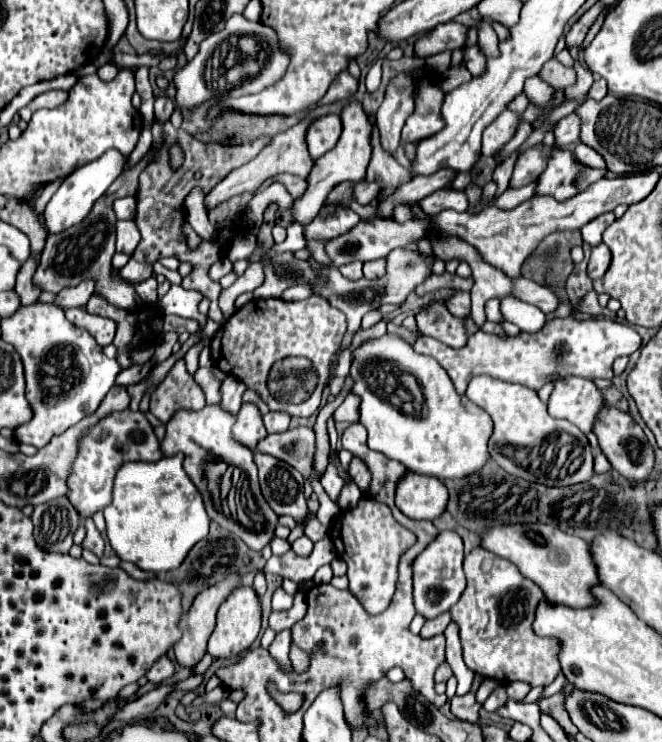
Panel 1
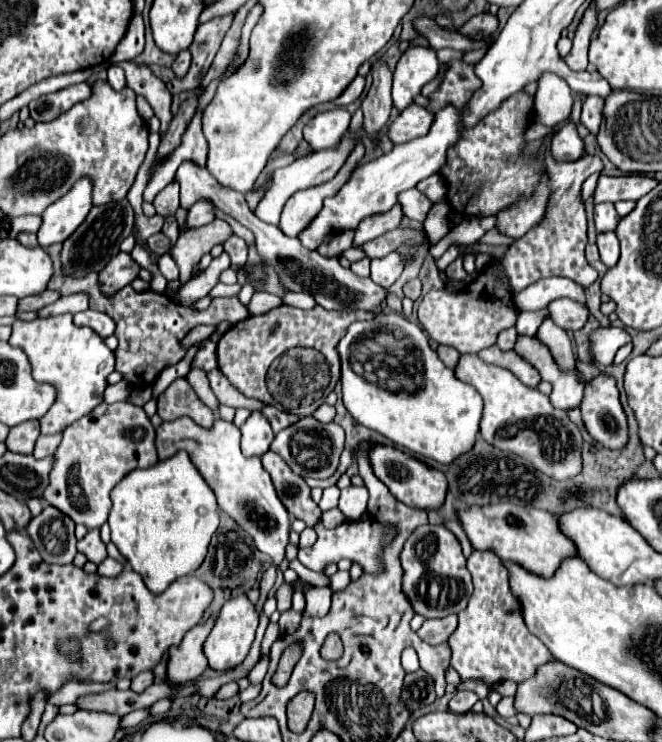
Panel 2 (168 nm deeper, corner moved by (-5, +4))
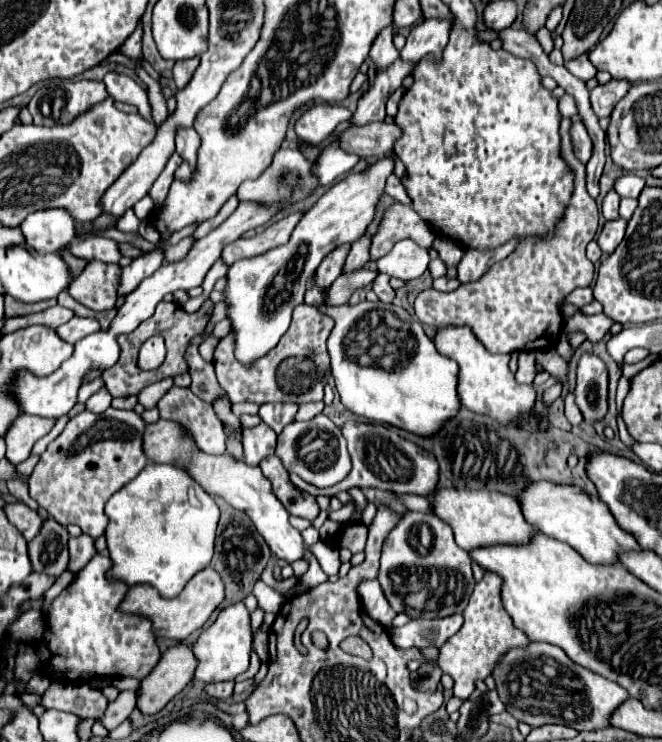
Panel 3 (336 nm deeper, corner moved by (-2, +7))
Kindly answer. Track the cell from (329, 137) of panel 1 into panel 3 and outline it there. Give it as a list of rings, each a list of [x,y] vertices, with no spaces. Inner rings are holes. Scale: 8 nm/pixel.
[[[314,103],[302,117],[296,121],[294,131],[300,139],[312,145],[320,145],[332,137],[332,133],[344,123],[350,121],[352,113],[346,107],[332,103]]]

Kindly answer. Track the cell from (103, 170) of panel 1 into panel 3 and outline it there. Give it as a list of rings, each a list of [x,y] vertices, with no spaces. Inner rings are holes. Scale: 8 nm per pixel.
[[[44,209],[28,215],[22,225],[26,247],[38,253],[56,253],[74,237],[74,219],[64,209]]]

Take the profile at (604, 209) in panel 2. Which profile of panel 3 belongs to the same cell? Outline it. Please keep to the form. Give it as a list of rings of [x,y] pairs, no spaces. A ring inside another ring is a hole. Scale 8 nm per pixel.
[[[610,191],[602,203],[602,213],[606,219],[618,219],[618,207],[620,207],[620,195],[616,191]]]

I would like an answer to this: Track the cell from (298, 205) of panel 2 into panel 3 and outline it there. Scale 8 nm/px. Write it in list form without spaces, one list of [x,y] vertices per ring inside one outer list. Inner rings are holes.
[[[290,213],[282,221],[272,223],[266,231],[258,233],[256,237],[250,237],[250,239],[240,237],[238,241],[234,241],[234,243],[230,243],[230,245],[224,247],[222,261],[230,267],[236,259],[256,257],[256,255],[262,255],[262,253],[278,247],[278,245],[288,243],[290,233],[296,227],[296,223],[300,221],[300,217],[302,217],[302,213]]]

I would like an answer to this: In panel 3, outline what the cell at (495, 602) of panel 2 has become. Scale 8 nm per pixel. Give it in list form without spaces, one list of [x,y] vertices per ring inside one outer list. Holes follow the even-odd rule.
[[[484,573],[484,579],[476,585],[468,607],[464,609],[464,625],[456,635],[452,635],[442,647],[438,657],[438,667],[454,679],[454,697],[468,699],[474,691],[474,681],[486,679],[496,661],[512,647],[526,647],[528,637],[512,625],[510,615],[504,611],[500,601],[502,579],[494,573]]]

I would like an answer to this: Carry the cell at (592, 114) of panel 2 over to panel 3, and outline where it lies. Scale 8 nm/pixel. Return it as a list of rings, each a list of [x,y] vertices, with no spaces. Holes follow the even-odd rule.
[[[610,79],[606,85],[598,85],[590,93],[592,109],[598,117],[610,117],[616,103],[628,93],[630,81],[614,81]]]

